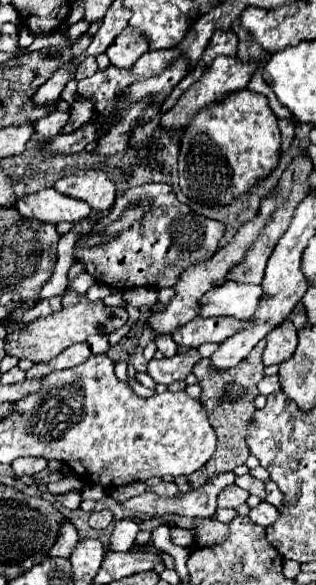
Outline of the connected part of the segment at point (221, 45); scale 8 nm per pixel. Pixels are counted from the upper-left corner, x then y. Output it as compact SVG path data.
M219 31L211 37L207 49L203 51L199 63L195 65L195 69L171 91L171 95L167 97L167 101L161 105L161 109L171 109L175 105L175 101L181 97L181 93L185 93L185 89L189 89L189 85L193 85L193 81L201 79L201 73L205 73L205 69L209 69L209 65L213 63L215 57L219 55L227 55L227 57L235 57L237 55L237 35L233 31Z

